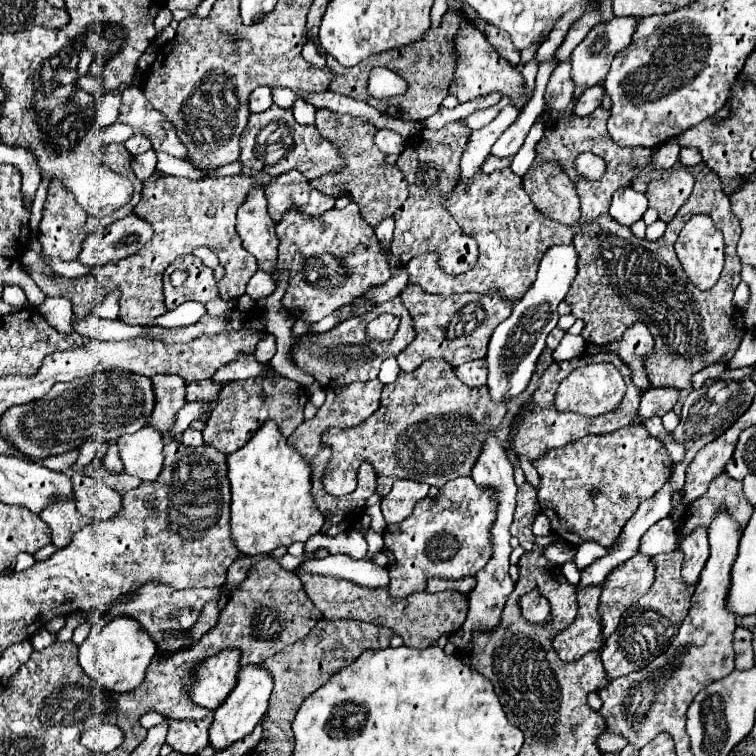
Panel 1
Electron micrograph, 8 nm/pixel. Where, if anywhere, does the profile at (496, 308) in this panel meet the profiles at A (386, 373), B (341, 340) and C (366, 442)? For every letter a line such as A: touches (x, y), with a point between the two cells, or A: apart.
A: touches (398, 363)
B: touches (413, 323)
C: touches (429, 359)

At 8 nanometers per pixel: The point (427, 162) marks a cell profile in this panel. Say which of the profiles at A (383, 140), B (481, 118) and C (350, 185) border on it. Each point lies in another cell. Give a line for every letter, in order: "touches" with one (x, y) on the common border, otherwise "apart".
A: touches (404, 146)
B: touches (465, 124)
C: touches (407, 187)

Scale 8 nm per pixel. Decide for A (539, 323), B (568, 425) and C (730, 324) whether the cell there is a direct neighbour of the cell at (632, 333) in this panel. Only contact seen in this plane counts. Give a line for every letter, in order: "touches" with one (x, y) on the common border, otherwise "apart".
A: apart
B: touches (621, 361)
C: touches (622, 334)

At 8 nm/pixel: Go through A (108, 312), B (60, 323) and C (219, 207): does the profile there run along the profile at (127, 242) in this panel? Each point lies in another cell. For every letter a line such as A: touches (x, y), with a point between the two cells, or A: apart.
A: apart
B: apart
C: touches (136, 251)

